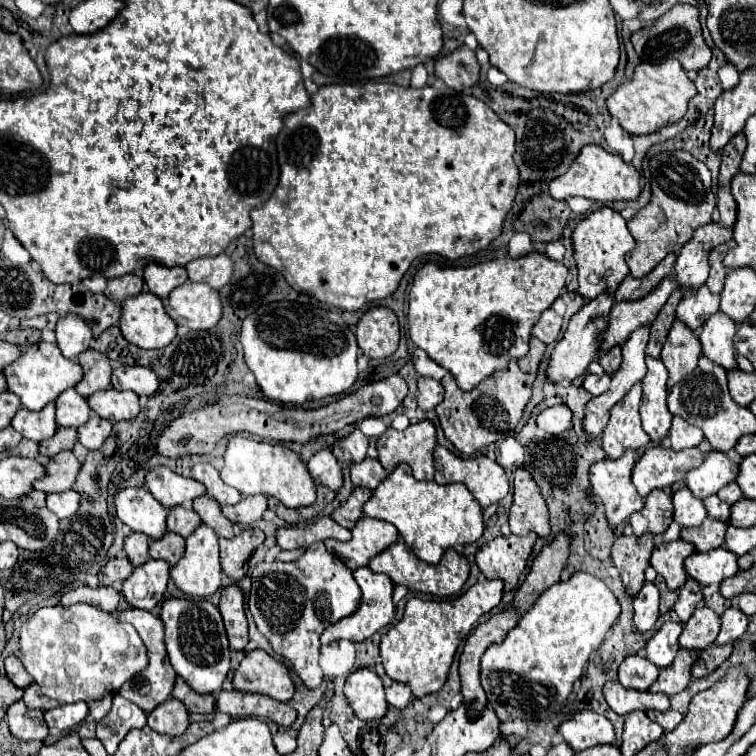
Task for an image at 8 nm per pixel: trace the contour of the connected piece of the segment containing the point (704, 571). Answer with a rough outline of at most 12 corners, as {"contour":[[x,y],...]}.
{"contour":[[721,546],[693,552],[685,570],[701,586],[735,576],[737,556]]}

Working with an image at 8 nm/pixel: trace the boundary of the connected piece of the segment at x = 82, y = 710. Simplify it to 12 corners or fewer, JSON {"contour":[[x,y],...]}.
{"contour":[[85,702],[45,712],[49,728],[73,730],[87,716]]}

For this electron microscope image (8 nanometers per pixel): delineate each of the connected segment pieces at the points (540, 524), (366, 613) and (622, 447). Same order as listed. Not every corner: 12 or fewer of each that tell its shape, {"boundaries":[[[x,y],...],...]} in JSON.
{"boundaries":[[[525,468],[515,472],[509,528],[551,536],[547,504]],[[353,572],[363,592],[355,614],[331,624],[321,644],[363,642],[395,620],[393,582]],[[641,384],[611,408],[601,436],[607,458],[643,450],[651,438],[641,428]]]}

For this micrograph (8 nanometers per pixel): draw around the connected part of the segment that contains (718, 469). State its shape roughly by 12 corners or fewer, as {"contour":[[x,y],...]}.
{"contour":[[723,452],[687,472],[695,498],[717,494],[737,478],[737,464]]}

